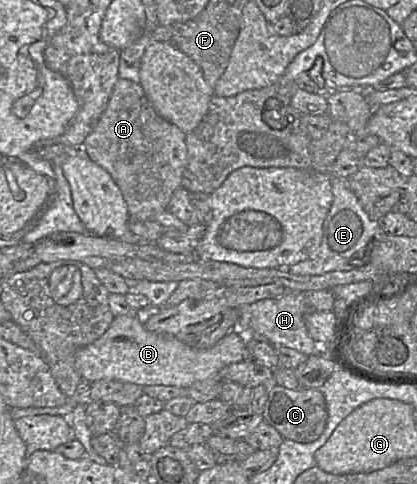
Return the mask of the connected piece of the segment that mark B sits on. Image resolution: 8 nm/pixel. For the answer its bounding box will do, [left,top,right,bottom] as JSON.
[76,313,246,388]

